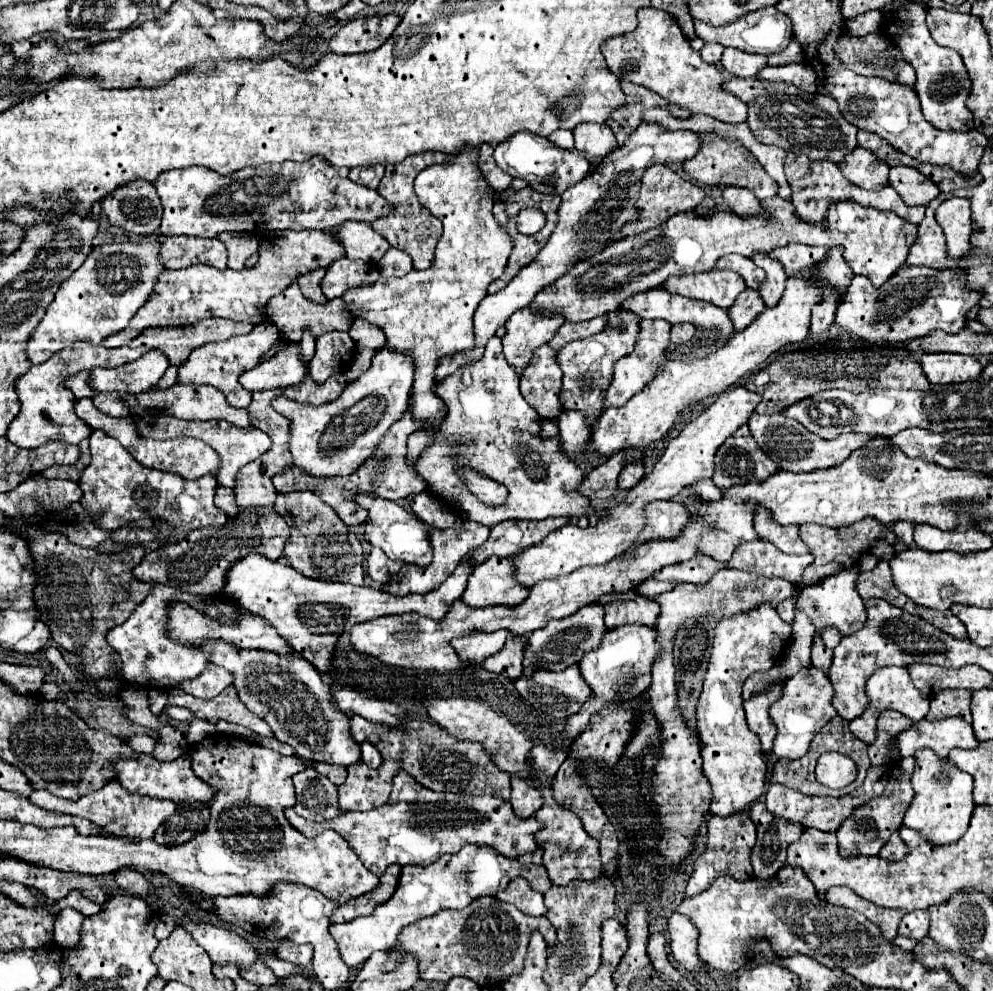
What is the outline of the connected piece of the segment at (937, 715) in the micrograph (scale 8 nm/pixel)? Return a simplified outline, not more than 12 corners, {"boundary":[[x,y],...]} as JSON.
{"boundary":[[940,690],[928,720],[958,716],[972,722],[972,690]]}

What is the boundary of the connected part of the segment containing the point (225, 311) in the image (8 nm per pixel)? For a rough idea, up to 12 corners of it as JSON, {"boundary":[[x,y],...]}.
{"boundary":[[269,230],[250,270],[158,276],[122,332],[204,318],[262,324],[272,296],[344,258],[330,232]]}

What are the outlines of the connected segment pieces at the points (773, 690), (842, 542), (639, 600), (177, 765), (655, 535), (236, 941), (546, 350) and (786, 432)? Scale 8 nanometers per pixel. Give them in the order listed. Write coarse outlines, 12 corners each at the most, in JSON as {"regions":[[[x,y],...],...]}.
{"regions":[[[772,684],[744,702],[746,720],[770,752],[776,726],[768,708],[782,696],[782,684]],[[912,522],[802,524],[814,562],[798,588],[852,568],[888,530],[912,544]],[[636,594],[630,600],[608,602],[606,628],[624,622],[652,626],[660,606]],[[190,754],[158,762],[118,760],[116,780],[142,796],[176,804],[216,792],[190,768]],[[680,502],[650,504],[640,542],[676,538],[690,516]],[[210,922],[182,928],[212,962],[250,966],[256,950],[236,932]],[[536,348],[520,392],[542,418],[558,418],[556,350]],[[752,414],[764,454],[788,472],[840,466],[872,436],[824,440],[784,414]]]}

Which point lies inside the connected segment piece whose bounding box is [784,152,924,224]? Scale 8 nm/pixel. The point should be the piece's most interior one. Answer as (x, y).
(815, 184)

